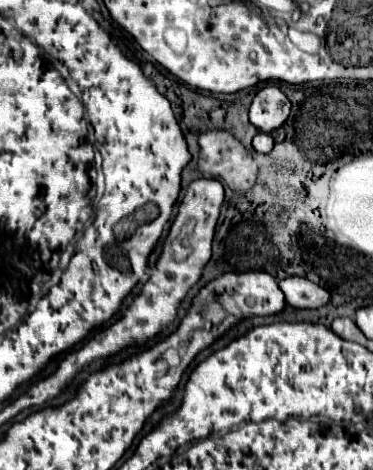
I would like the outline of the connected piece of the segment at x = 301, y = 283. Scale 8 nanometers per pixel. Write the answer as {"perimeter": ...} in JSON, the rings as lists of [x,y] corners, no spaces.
{"perimeter":[[[300,276],[280,280],[280,288],[286,296],[286,302],[294,308],[322,308],[330,300],[328,290]]]}

